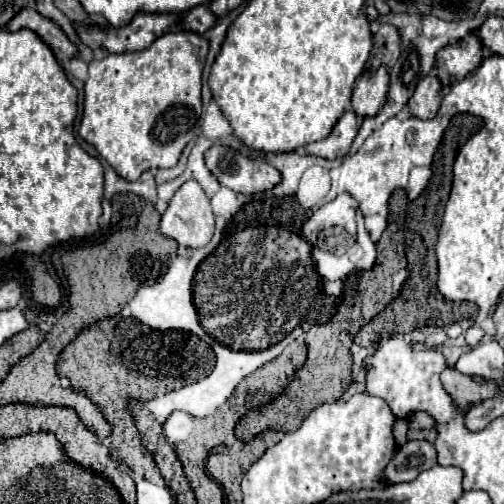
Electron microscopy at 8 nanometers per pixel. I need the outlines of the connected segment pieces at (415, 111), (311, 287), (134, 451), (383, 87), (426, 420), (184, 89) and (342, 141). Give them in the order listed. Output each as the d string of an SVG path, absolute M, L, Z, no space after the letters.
M428 75L424 77L414 95L408 99L408 109L410 109L410 115L416 117L416 119L432 119L436 117L438 109L440 109L440 103L442 103L442 85L438 81L436 75Z
M256 227L228 237L208 255L194 277L194 305L202 327L222 345L234 351L268 349L282 341L306 315L314 295L318 293L320 275L310 257L312 245L306 239L278 227Z
M120 315L108 321L112 321L110 334L99 333L99 323L95 323L83 329L70 345L64 347L56 364L57 374L70 379L73 388L79 387L83 390L96 403L96 407L104 413L106 421L112 425L112 435L110 435L112 457L116 461L126 463L134 473L142 475L146 481L164 485L164 479L154 463L154 457L148 451L144 455L140 433L134 425L132 415L128 413L128 401L130 399L154 399L158 393L170 391L172 387L182 387L182 385L190 385L190 383L204 379L208 373L212 373L216 365L216 355L204 339L188 331L156 331L156 329L148 329L148 325L140 325L140 321L136 319L124 319Z
M386 67L366 71L352 91L352 111L358 117L374 117L384 105L388 93L388 71Z
M412 413L408 423L410 423L414 429L430 429L430 427L434 425L434 421L430 421L430 419L432 419L432 417L426 415L426 413Z
M178 31L164 33L144 51L106 55L100 61L94 59L88 65L88 79L84 83L84 115L78 131L80 137L94 145L96 151L126 181L136 181L146 169L174 167L182 149L196 135L194 127L202 113L200 87L206 53L208 41L204 37L190 31Z
M346 111L338 123L334 125L332 133L316 143L308 143L304 145L304 153L308 155L316 155L316 157L324 157L324 159L338 159L344 157L352 145L352 139L356 137L358 131L358 117L352 111Z

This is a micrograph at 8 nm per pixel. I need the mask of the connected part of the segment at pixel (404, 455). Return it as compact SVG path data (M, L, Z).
M408 441L402 445L394 459L384 467L382 481L396 485L402 481L414 481L422 471L436 465L436 449L426 441Z

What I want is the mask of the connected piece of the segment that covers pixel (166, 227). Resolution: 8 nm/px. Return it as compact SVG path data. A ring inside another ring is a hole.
M186 181L172 197L162 215L162 233L190 249L200 249L212 239L214 213L196 181Z

